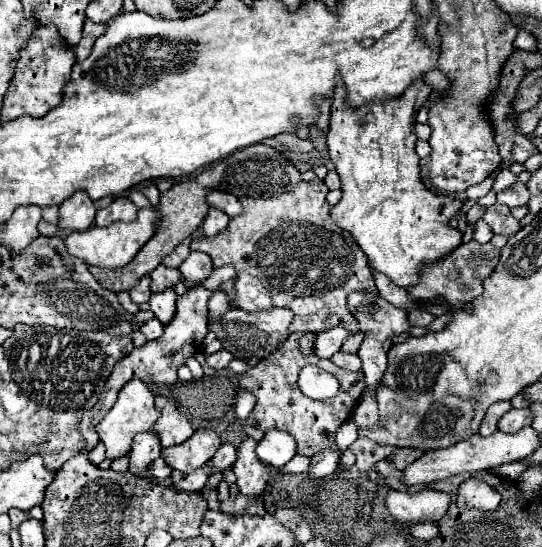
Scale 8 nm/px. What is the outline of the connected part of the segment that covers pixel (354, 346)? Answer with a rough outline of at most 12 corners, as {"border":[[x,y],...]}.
{"border":[[362,332],[348,336],[342,344],[342,352],[358,352],[364,340]]}

